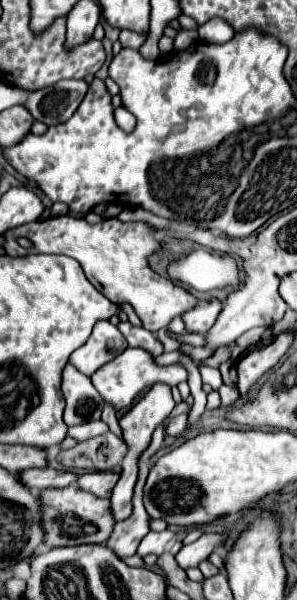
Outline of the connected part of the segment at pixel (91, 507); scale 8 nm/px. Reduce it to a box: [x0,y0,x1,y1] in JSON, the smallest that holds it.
[42,485,116,547]

